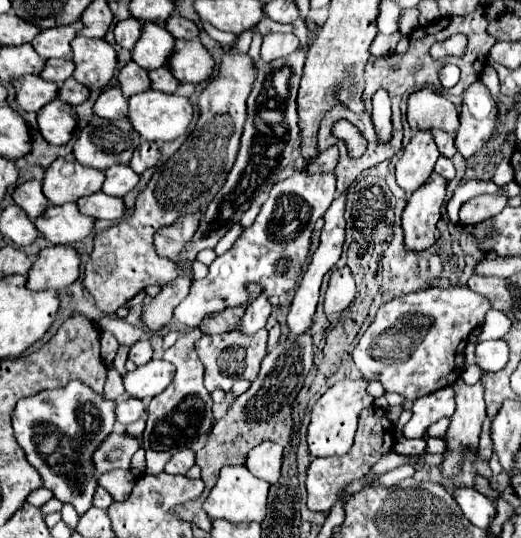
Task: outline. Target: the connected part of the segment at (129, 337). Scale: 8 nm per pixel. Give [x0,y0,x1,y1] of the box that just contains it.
[95,317,143,345]

